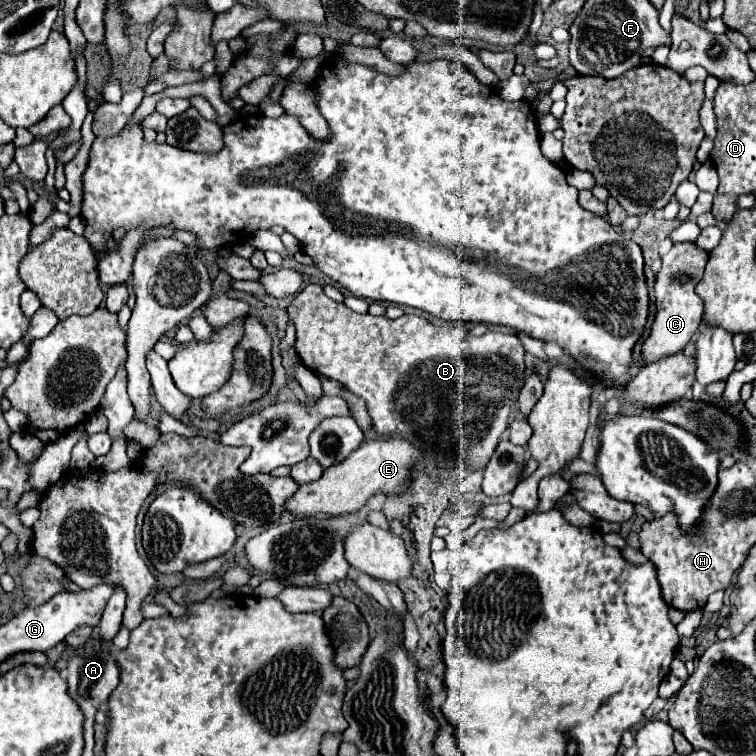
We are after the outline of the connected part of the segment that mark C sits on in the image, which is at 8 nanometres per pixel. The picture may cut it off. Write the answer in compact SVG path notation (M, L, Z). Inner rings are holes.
M675 243L667 255L661 257L661 269L655 275L655 321L651 325L649 337L641 345L641 361L639 365L649 365L659 361L661 357L675 355L683 351L697 335L701 315L703 315L703 301L695 293L697 283L703 277L705 265L709 255L697 249L693 243Z

